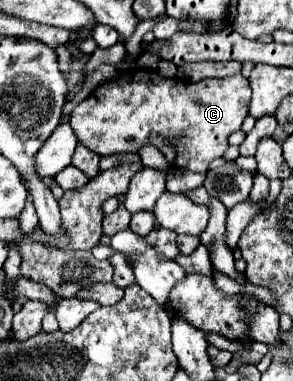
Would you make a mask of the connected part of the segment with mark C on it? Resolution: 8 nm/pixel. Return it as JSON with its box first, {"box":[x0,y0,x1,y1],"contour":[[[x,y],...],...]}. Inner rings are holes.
{"box":[69,68,249,173],"contour":[[[135,68],[133,71],[119,73],[111,81],[95,87],[91,95],[73,109],[69,123],[79,141],[97,155],[139,151],[143,145],[151,143],[163,151],[171,167],[205,173],[209,163],[221,157],[229,147],[227,137],[233,131],[241,129],[241,123],[247,117],[249,99],[249,81],[240,74],[225,79],[203,79],[199,83],[185,83],[181,79],[165,79],[157,71]]]}

